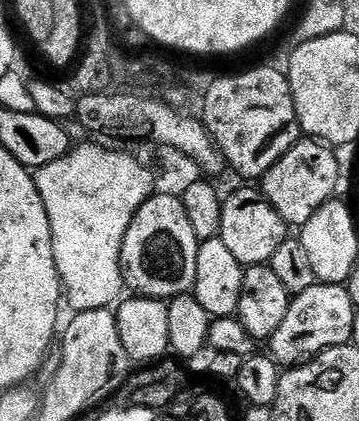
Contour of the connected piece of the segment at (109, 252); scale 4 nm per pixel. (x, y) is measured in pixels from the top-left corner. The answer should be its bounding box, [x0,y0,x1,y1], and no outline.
[35,144,154,313]

